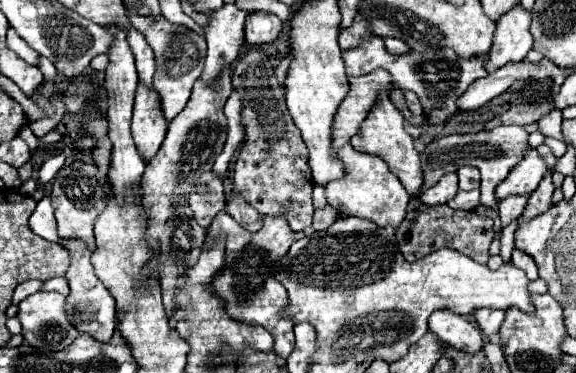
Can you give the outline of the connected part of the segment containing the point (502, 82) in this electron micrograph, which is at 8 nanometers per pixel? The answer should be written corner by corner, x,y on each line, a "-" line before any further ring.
541,60
539,64
527,64
527,62
517,62
517,64
507,64
503,68
499,68
497,72
475,80
467,92
463,96
457,98
457,108
461,112
467,110
477,110
483,104
487,104
489,100
493,100
495,96
503,94
511,82
515,80
523,80
523,78
549,78
549,66
555,66
551,60

